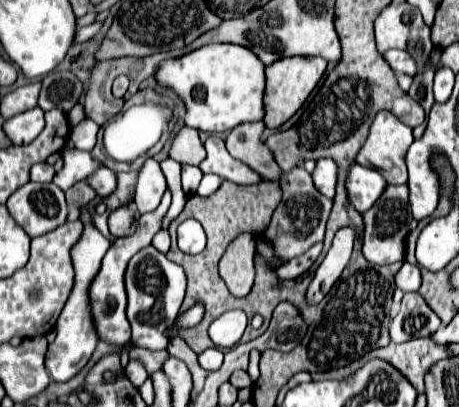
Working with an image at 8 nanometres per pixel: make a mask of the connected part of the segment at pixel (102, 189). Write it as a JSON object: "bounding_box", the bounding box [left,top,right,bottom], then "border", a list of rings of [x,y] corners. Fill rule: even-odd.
{"bounding_box":[85,167,115,197],"border":[[[101,167],[101,169],[97,169],[95,173],[91,173],[91,175],[85,179],[85,183],[95,189],[97,197],[107,197],[107,195],[115,189],[115,173],[109,171],[107,167]]]}

